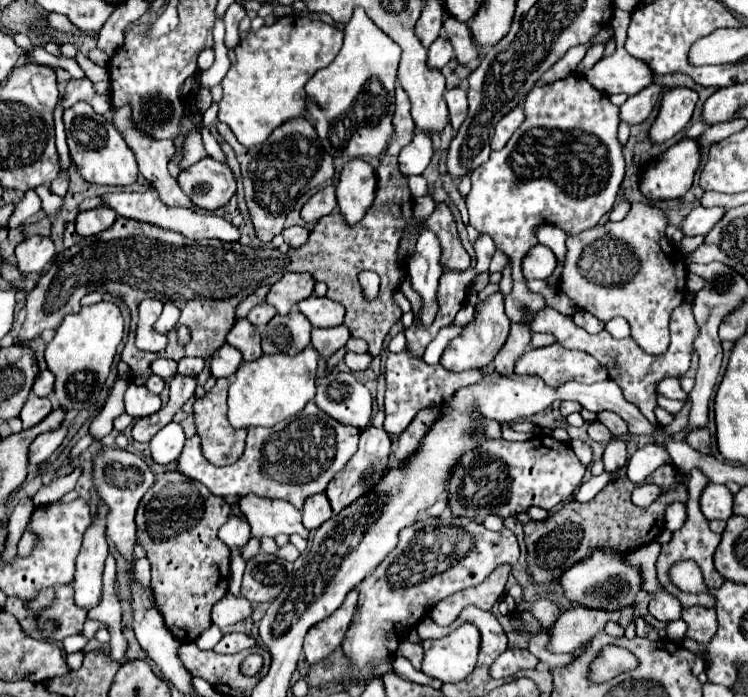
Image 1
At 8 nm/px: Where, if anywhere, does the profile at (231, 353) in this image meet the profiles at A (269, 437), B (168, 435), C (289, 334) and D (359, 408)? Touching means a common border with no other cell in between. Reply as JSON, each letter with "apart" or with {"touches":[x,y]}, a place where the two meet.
{"A":"apart","B":"apart","C":"apart","D":"apart"}

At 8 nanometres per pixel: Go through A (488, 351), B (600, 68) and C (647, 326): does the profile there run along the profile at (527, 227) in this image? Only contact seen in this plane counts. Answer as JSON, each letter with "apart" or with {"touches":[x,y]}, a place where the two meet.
{"A":{"touches":[505,311]},"B":{"touches":[594,86]},"C":{"touches":[583,230]}}

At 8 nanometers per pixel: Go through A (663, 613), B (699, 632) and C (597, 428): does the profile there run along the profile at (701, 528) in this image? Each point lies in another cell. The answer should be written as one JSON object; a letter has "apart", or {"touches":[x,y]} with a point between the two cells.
{"A":{"touches":[673,596]},"B":{"touches":[699,606]},"C":"apart"}

